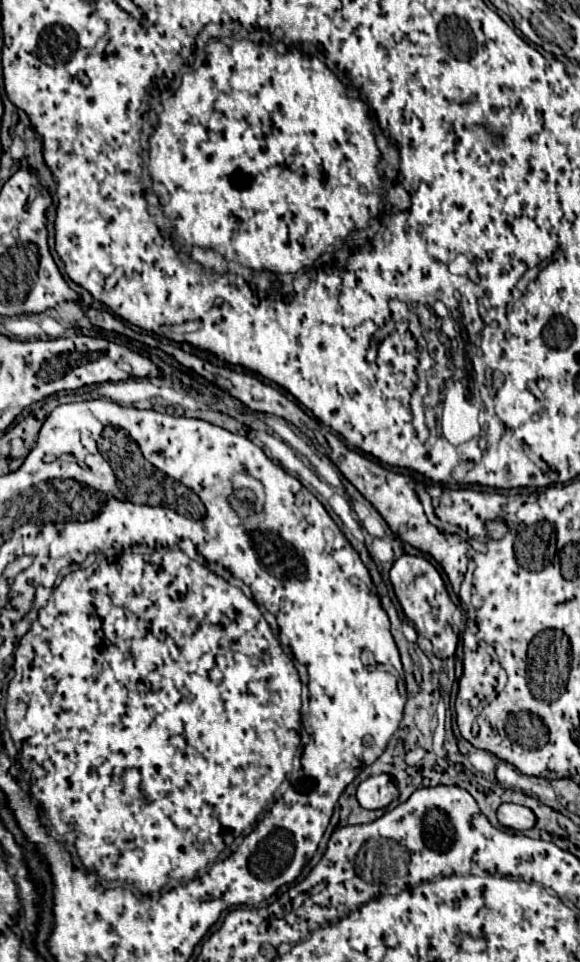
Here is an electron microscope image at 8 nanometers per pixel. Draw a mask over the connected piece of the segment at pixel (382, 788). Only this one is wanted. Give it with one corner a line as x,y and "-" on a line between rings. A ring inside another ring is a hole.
371,775
357,787
357,801
363,809
383,809
399,797
399,789
391,775

